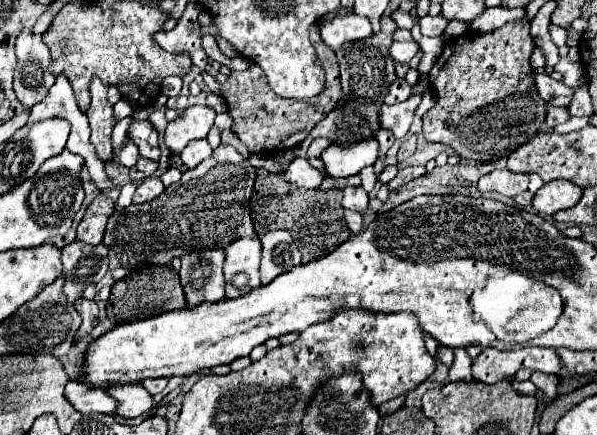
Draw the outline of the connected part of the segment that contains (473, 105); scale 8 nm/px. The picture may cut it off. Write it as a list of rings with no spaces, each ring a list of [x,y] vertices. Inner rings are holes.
[[[520,19],[508,21],[504,27],[490,33],[470,31],[462,37],[450,39],[438,63],[430,71],[430,85],[436,93],[436,105],[422,117],[426,141],[444,143],[464,159],[496,161],[508,157],[530,137],[534,137],[538,127],[544,123],[546,103],[540,99],[534,79],[530,75],[532,51],[534,41],[530,37],[530,23]]]

